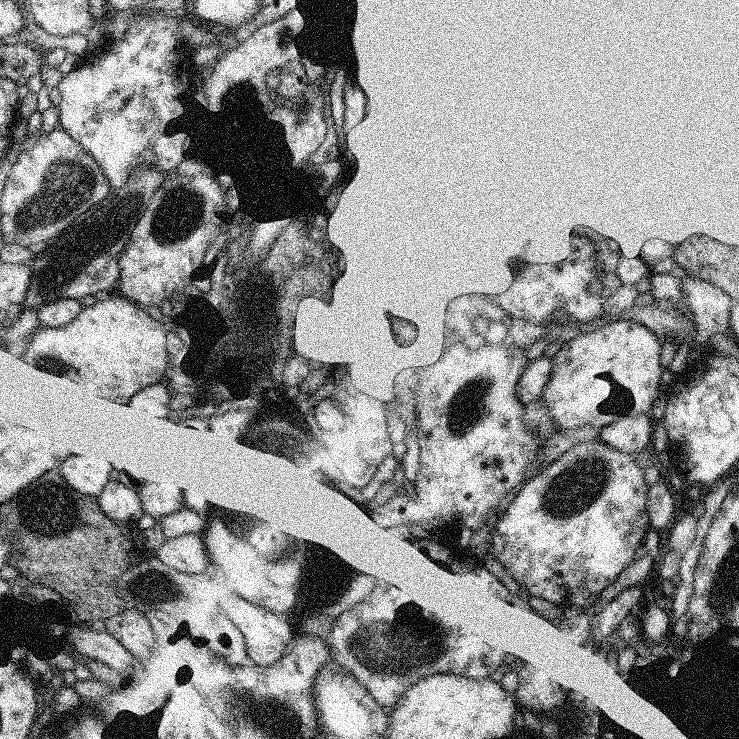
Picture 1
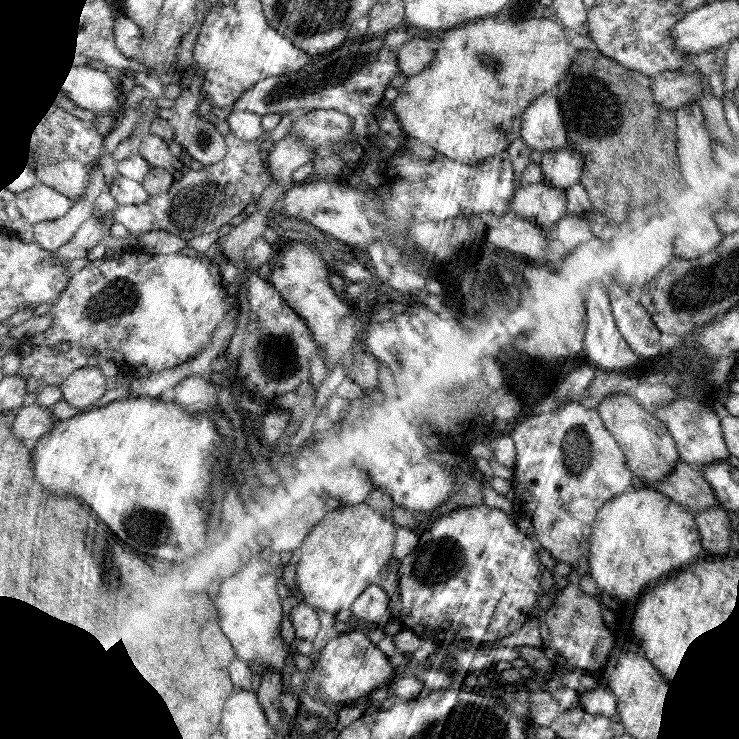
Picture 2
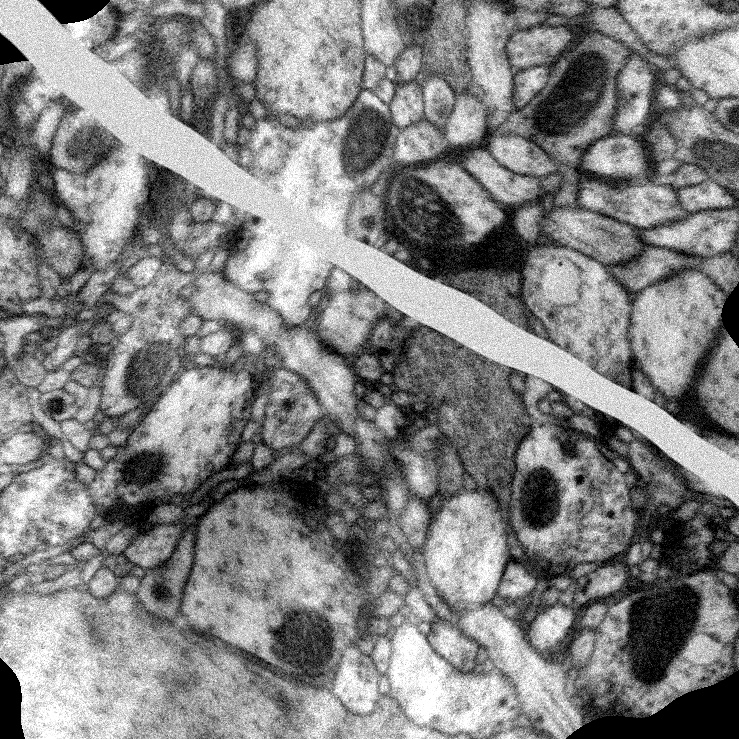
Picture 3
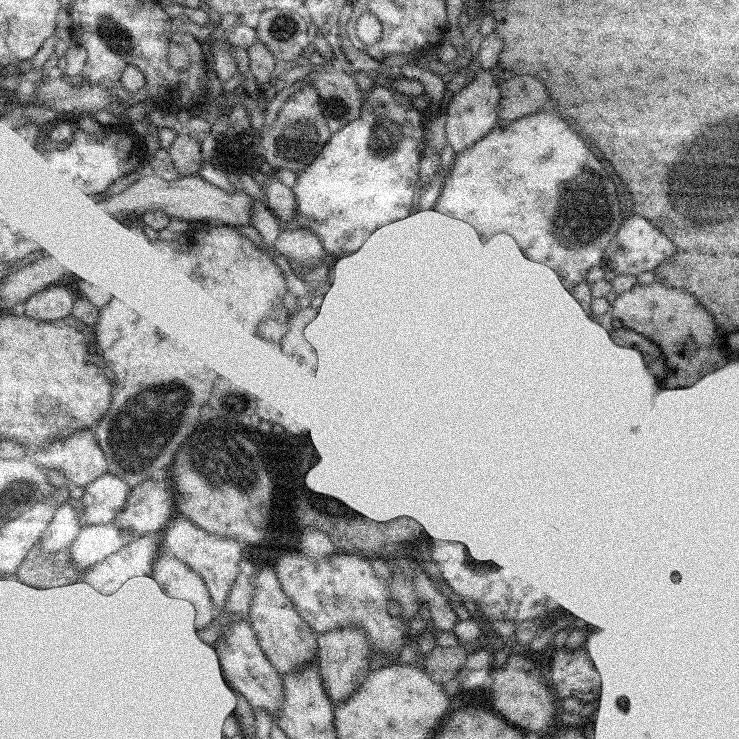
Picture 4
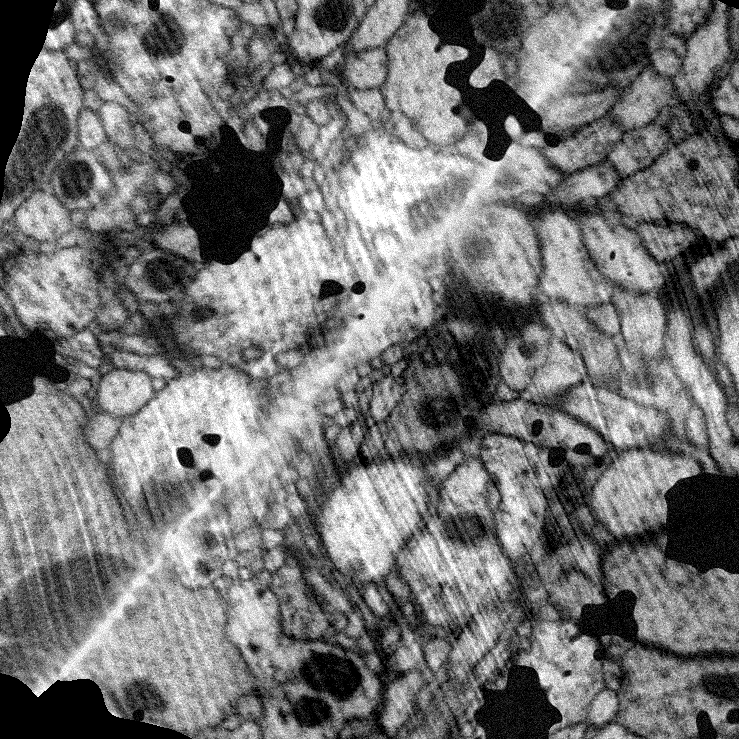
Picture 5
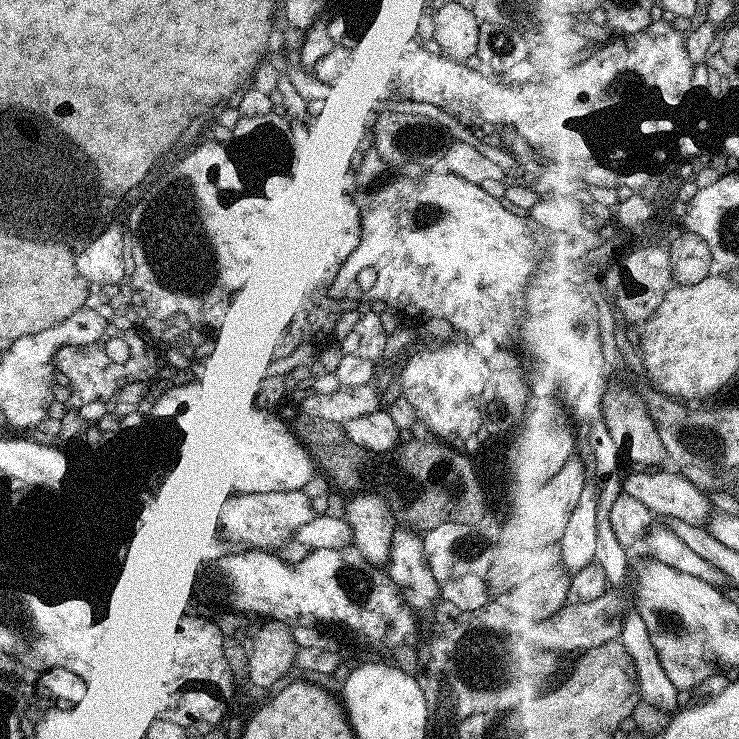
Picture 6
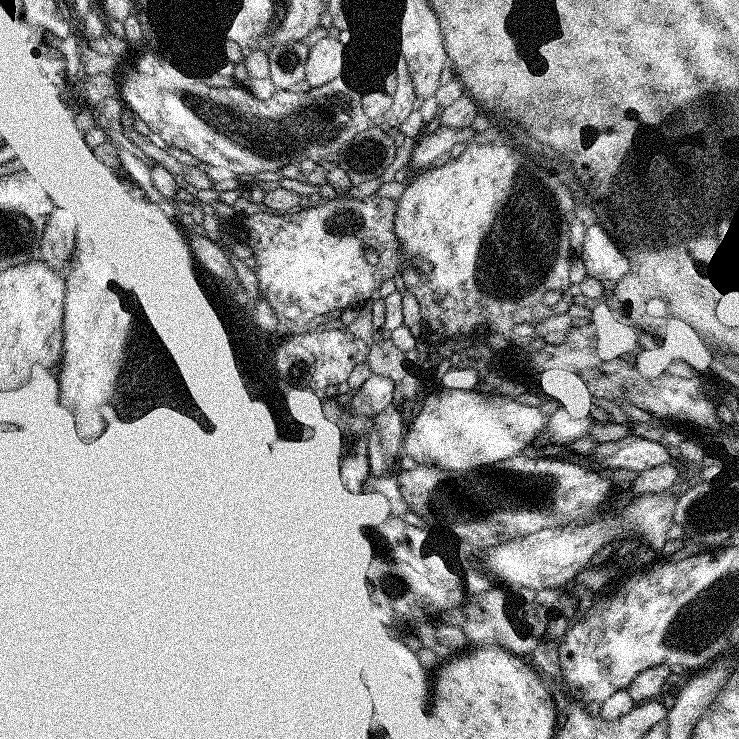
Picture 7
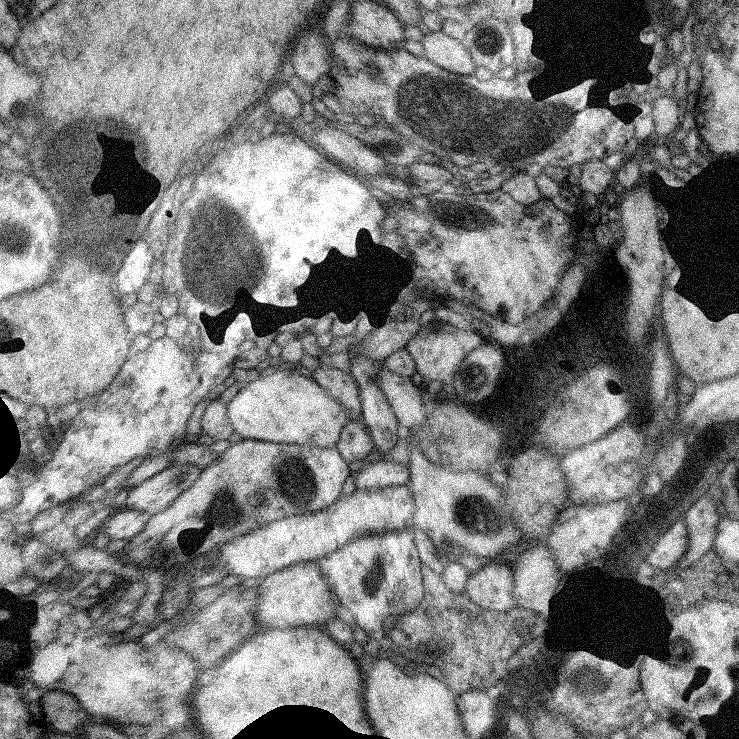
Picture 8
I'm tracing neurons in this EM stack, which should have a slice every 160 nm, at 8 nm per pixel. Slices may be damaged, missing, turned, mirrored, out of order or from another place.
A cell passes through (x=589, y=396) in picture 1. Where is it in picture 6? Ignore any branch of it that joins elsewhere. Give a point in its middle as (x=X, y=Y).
(x=252, y=448)

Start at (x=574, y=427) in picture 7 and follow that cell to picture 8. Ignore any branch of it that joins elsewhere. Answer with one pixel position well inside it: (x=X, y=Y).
(x=215, y=421)

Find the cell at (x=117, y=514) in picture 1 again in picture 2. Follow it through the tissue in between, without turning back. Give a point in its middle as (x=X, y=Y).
(x=561, y=167)

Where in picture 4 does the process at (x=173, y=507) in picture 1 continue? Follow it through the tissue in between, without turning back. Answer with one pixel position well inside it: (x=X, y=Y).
(x=102, y=499)

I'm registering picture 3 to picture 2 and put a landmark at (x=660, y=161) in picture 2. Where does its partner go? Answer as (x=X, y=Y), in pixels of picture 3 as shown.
(x=471, y=24)

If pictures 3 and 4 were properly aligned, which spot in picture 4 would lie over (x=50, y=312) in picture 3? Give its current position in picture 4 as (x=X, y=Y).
(x=183, y=64)

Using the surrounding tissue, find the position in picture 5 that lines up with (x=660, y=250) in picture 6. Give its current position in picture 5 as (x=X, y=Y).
(x=340, y=88)

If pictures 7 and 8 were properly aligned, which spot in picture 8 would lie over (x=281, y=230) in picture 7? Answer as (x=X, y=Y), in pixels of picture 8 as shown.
(x=517, y=225)

